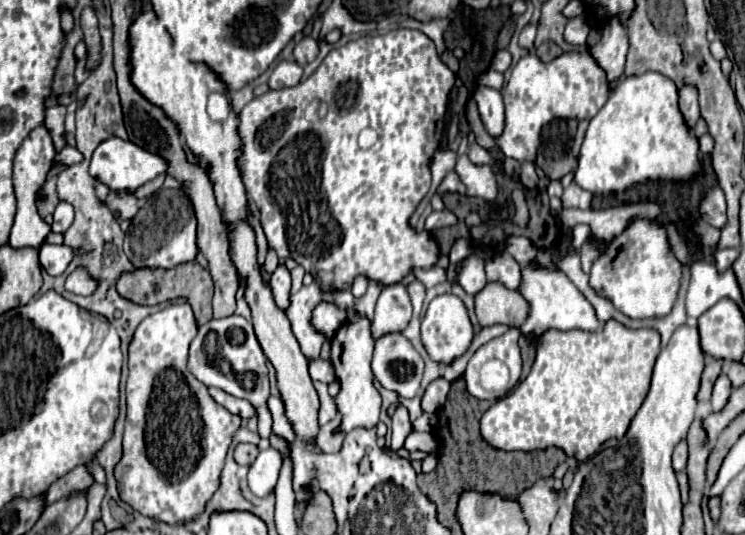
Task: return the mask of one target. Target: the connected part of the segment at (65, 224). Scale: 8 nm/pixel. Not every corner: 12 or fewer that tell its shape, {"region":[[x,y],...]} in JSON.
{"region":[[61,200],[51,230],[63,234],[73,224],[71,204]]}

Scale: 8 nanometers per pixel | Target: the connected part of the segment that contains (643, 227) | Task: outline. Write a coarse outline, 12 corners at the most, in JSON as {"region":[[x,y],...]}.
{"region":[[633,220],[591,268],[631,318],[671,312],[681,262],[657,222]]}

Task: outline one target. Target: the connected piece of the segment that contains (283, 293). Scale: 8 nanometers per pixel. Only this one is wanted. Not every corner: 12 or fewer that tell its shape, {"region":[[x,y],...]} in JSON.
{"region":[[285,266],[271,274],[275,304],[289,306],[291,276]]}

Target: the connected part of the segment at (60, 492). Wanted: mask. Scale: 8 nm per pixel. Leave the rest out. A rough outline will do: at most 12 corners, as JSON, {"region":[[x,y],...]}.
{"region":[[85,466],[55,480],[47,492],[47,504],[65,494],[87,490],[93,476]]}

